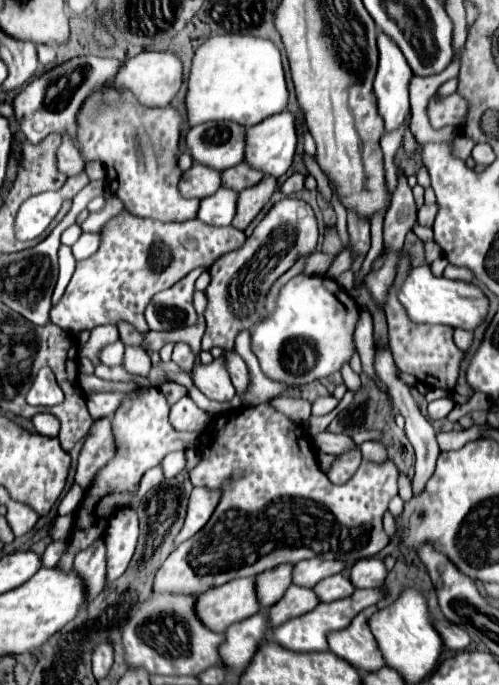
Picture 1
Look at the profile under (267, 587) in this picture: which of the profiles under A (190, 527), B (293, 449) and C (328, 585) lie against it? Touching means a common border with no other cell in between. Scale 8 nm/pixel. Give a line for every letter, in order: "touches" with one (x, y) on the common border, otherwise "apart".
A: apart
B: touches (273, 567)
C: apart

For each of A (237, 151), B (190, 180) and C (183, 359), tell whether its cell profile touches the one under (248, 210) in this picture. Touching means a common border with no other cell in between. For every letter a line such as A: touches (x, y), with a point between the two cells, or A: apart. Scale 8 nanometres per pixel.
A: apart
B: apart
C: apart

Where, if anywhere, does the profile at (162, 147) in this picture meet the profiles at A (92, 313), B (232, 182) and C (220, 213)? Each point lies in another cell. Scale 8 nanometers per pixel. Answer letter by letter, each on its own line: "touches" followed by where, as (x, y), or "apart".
A: touches (156, 219)
B: apart
C: touches (198, 208)

